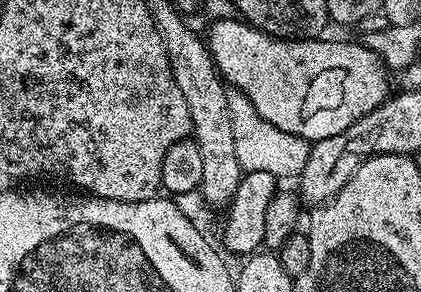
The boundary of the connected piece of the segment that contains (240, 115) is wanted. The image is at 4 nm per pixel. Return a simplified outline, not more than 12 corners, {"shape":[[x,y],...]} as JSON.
{"shape":[[230,94],[242,172],[300,176],[310,140]]}

